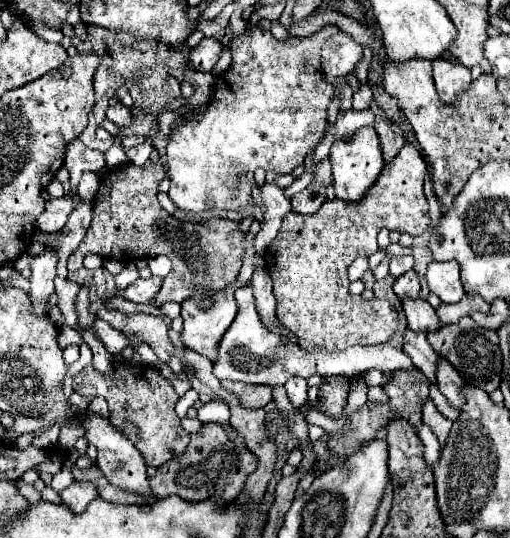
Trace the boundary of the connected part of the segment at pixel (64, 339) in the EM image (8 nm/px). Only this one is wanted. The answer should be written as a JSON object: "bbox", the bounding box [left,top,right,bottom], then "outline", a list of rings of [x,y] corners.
{"bbox":[57,325,84,349],"outline":[[[66,325],[61,327],[57,341],[62,349],[71,344],[80,346],[84,342],[76,330]]]}

